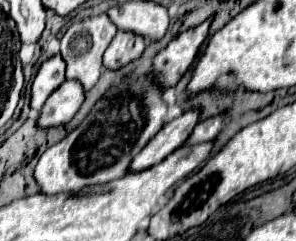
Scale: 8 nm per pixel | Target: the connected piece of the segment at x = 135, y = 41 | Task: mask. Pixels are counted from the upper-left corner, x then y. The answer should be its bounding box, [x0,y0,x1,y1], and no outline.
[103,32,145,70]

